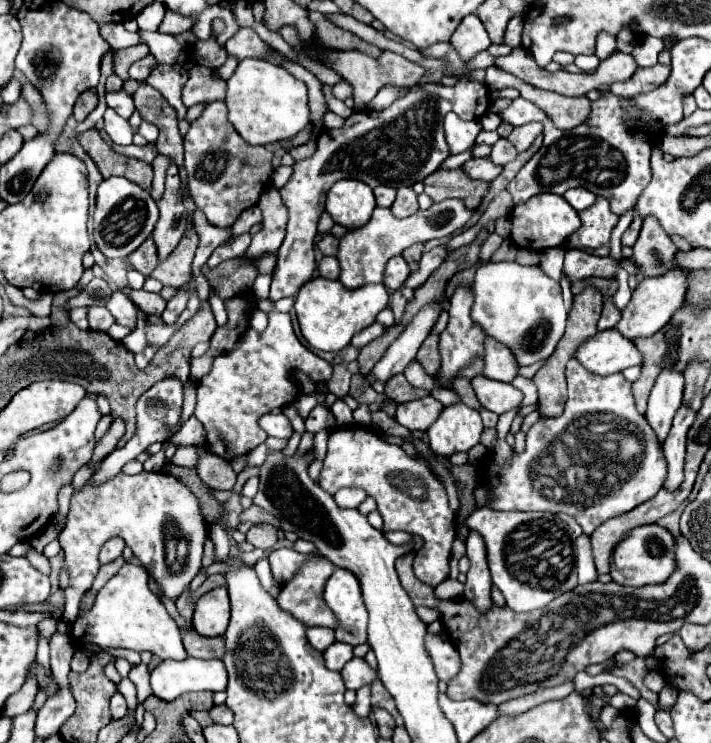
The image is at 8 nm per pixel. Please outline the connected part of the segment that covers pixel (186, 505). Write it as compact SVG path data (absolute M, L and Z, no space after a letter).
M119 472L113 480L95 484L93 478L71 496L67 526L59 534L65 552L65 564L71 572L69 592L65 592L65 606L61 618L71 624L77 618L79 602L91 588L99 572L99 550L105 540L121 536L127 540L133 554L153 574L161 590L177 600L197 576L201 568L203 544L209 538L209 528L201 512L199 498L187 484L163 472L139 472L135 476Z

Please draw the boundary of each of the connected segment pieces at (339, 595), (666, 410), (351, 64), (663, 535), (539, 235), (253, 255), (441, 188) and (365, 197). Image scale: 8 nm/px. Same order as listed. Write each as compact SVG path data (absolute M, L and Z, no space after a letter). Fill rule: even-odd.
M335 568L325 586L325 602L339 620L339 628L335 630L339 642L351 646L367 642L369 616L361 594L361 584L353 572Z
M667 368L659 374L649 394L649 406L647 406L645 418L661 442L667 438L671 422L673 422L673 414L681 406L683 386L685 386L683 372L675 368Z
M329 52L327 54L327 66L333 68L341 78L345 78L347 82L353 84L355 88L355 108L365 108L373 96L377 94L377 90L385 84L397 84L397 86L411 86L411 84L419 84L425 76L425 70L419 64L413 64L409 60L405 60L399 54L391 54L391 52L383 52L381 58L371 58L365 56L361 52Z
M649 524L643 528L635 528L629 536L625 536L613 552L611 558L611 576L621 586L647 586L661 584L675 572L675 538L669 530L659 524Z
M541 192L533 198L529 198L525 204L519 204L511 212L511 242L519 248L527 250L543 250L543 248L553 248L565 244L565 240L581 228L581 220L575 208L571 208L569 202L565 202L563 196L551 194L551 192Z
M269 186L261 192L257 206L263 212L263 228L253 236L251 246L247 248L245 256L249 260L259 260L263 254L277 252L285 238L285 226L287 226L287 208L281 200L281 194L277 188Z
M461 168L433 172L425 178L425 194L433 202L441 202L447 198L463 198L469 208L477 208L487 194L487 182L475 182L465 176Z
M339 180L327 192L327 212L347 230L363 228L375 210L373 190L359 180Z

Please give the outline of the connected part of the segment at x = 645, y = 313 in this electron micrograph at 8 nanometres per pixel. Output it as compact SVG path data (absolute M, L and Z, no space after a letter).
M673 268L673 270L665 272L663 276L643 278L641 284L635 288L631 302L621 312L623 316L621 316L621 320L619 320L619 324L615 328L625 332L627 338L639 338L639 336L657 334L671 320L671 316L685 304L685 296L687 296L687 288L689 288L687 278L689 278L687 272L681 270L681 268Z

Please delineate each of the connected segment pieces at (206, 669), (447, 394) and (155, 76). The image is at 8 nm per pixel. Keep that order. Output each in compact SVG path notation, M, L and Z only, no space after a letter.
M187 656L185 660L163 660L151 672L153 694L161 700L175 700L185 692L225 690L227 668L221 660L199 660Z
M435 386L435 390L431 392L443 406L451 406L451 404L455 404L455 402L461 402L461 398L459 398L459 394L455 392L455 390L451 390L451 388L441 388L441 386Z
M179 64L173 66L155 66L155 70L149 74L147 84L159 90L165 100L175 108L179 123L179 131L184 137L189 130L190 123L185 119L187 107L181 102L181 90L187 82L187 70Z

